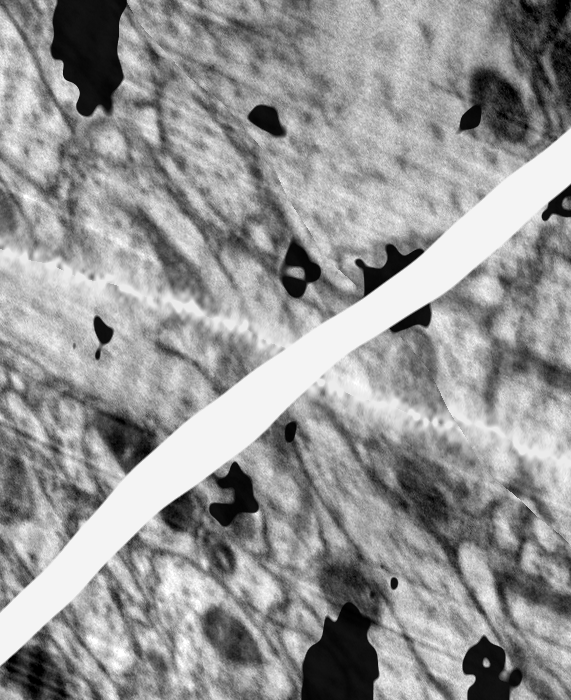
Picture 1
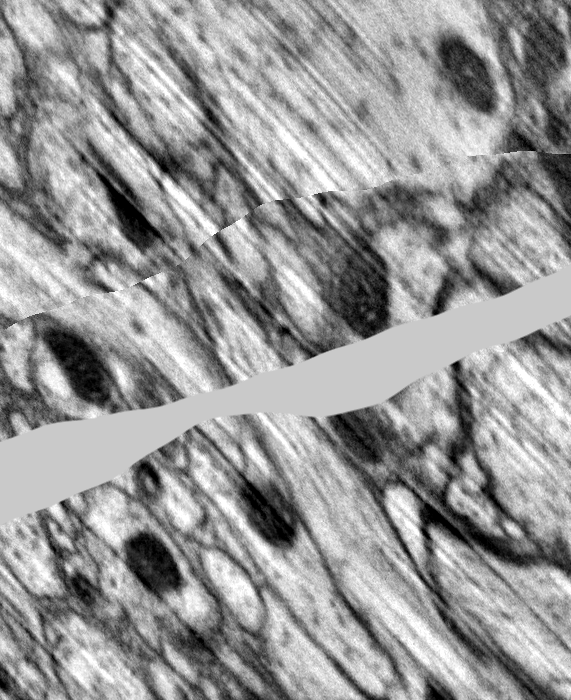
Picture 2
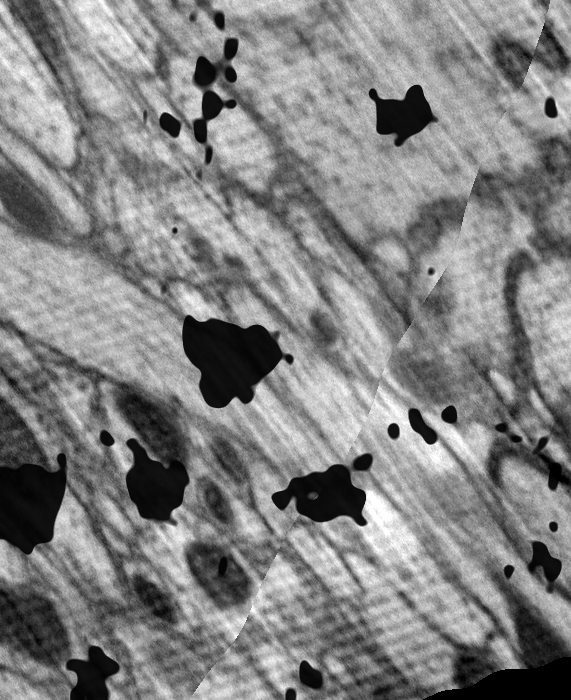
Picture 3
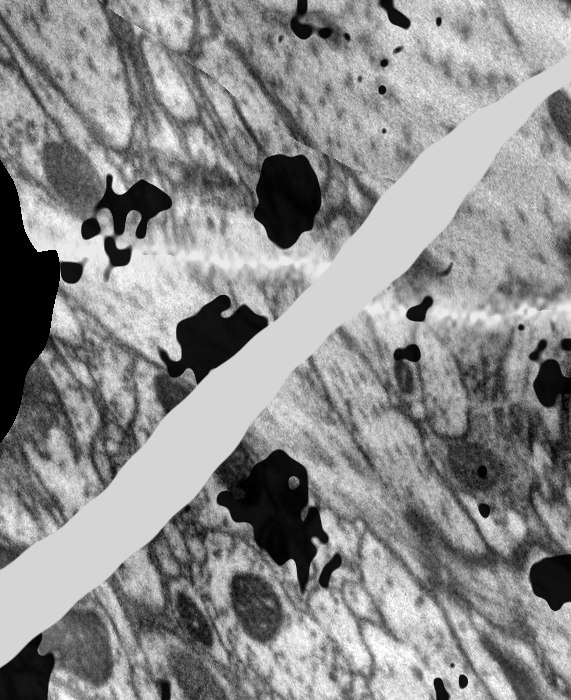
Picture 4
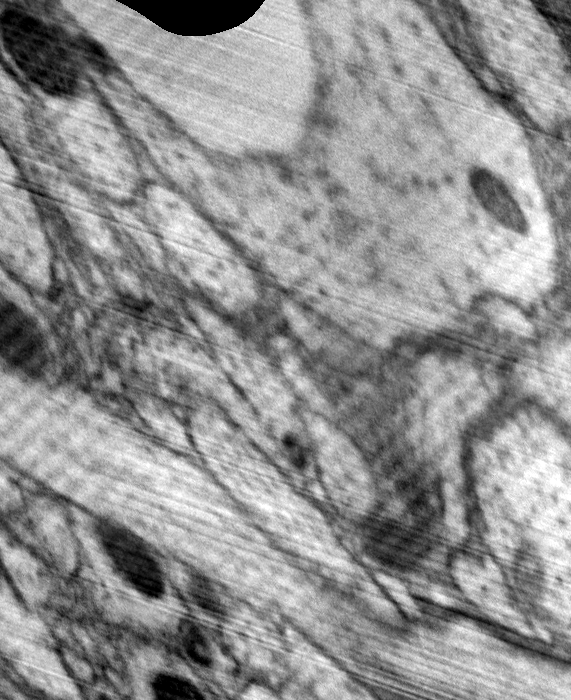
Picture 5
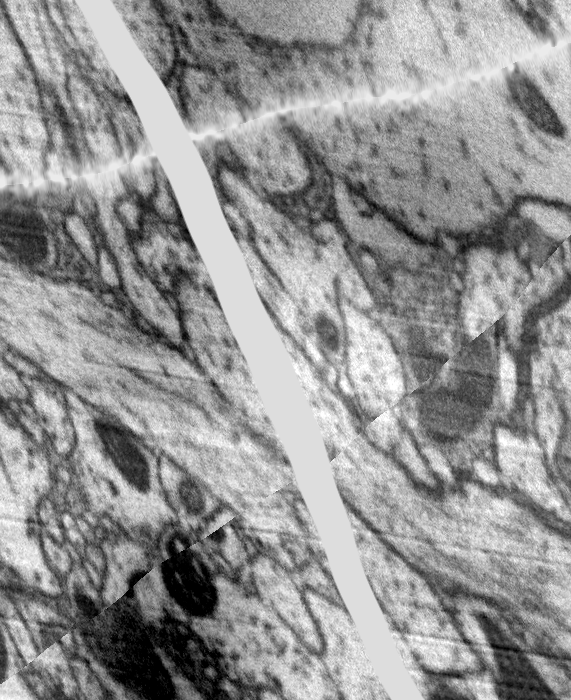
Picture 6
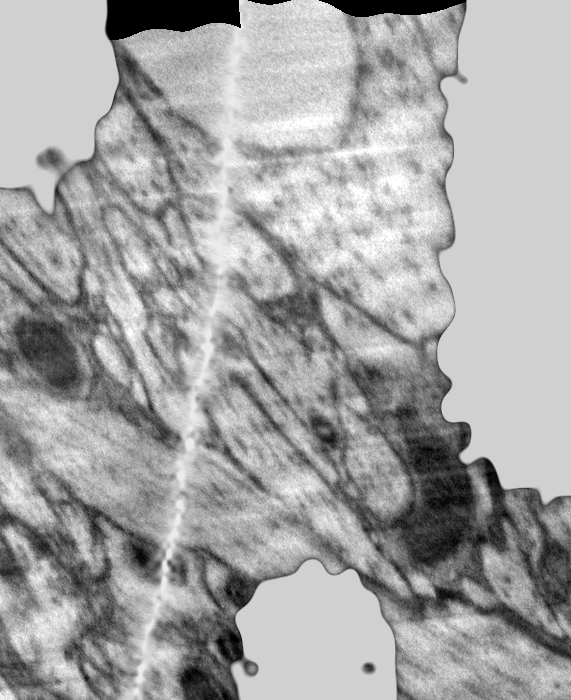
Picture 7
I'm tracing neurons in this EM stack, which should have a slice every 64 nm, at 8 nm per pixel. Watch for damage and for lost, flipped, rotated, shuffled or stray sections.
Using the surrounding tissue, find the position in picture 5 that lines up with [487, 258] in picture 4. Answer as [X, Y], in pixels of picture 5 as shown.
[378, 316]

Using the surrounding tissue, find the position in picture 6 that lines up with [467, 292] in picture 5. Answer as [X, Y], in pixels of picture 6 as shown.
[508, 191]

